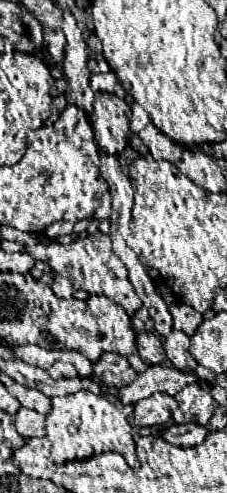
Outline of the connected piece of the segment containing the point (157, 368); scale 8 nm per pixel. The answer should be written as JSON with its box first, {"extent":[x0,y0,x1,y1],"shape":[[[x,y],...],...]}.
{"extent":[119,365,209,405],"shape":[[[147,365],[143,373],[139,373],[139,377],[135,379],[135,383],[129,383],[127,387],[123,387],[119,391],[119,399],[125,405],[133,405],[139,399],[145,399],[149,395],[153,395],[155,391],[163,391],[167,395],[177,395],[187,383],[197,383],[201,387],[205,387],[209,391],[209,385],[201,379],[197,379],[197,375],[193,373],[183,373],[175,367],[167,367],[167,365]]]}

